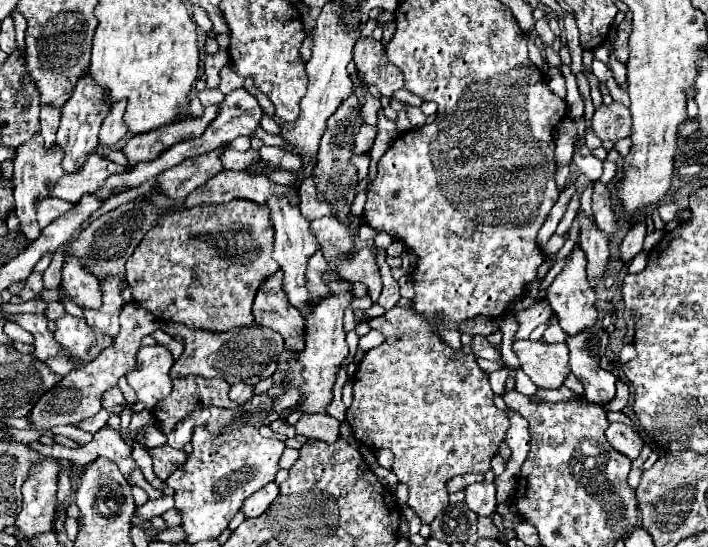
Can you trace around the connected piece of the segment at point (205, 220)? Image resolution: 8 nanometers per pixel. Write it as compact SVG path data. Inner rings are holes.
M232 200L224 204L204 204L168 214L162 224L152 228L132 258L126 262L126 280L132 288L134 304L152 312L162 322L178 322L192 330L228 332L238 326L254 324L252 300L260 280L274 274L280 266L272 258L274 226L270 210L250 200Z

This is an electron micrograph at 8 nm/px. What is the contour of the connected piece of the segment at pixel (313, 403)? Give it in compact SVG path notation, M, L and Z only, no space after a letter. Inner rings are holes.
M336 278L334 282L328 284L330 286L330 294L328 298L320 298L316 300L318 304L314 304L312 308L312 320L306 322L306 348L300 354L300 362L304 364L302 376L304 376L304 384L300 388L300 394L304 398L304 412L324 412L324 408L332 402L332 386L336 382L336 372L340 362L348 356L348 346L346 346L346 334L342 330L342 316L344 316L344 308L350 304L352 300L352 284L348 284L344 278Z

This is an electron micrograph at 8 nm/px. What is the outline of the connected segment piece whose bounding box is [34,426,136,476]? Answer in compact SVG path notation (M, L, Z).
M104 426L102 430L98 430L92 438L92 442L88 442L82 448L68 448L62 444L54 444L54 446L46 446L40 442L34 442L34 448L38 452L44 452L52 458L66 458L72 460L72 464L80 464L86 466L90 464L96 456L104 456L110 458L114 462L118 462L118 468L124 476L128 476L128 472L136 466L136 462L132 460L132 448L124 442L120 430L114 430L110 426Z

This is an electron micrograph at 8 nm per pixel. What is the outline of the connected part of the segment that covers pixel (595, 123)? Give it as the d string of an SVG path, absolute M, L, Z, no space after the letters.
M612 102L610 106L600 106L592 118L592 130L600 140L618 142L628 136L628 128L632 126L630 112L624 104Z

